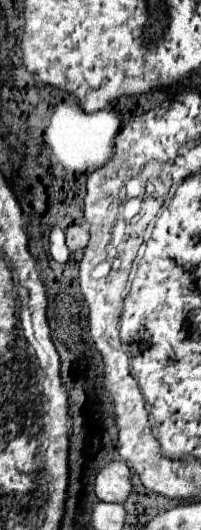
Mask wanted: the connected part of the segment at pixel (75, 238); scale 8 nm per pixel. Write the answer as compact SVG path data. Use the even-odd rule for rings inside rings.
M70 226L66 230L66 242L68 242L68 248L72 252L86 248L88 240L90 240L90 232L88 232L86 226Z

